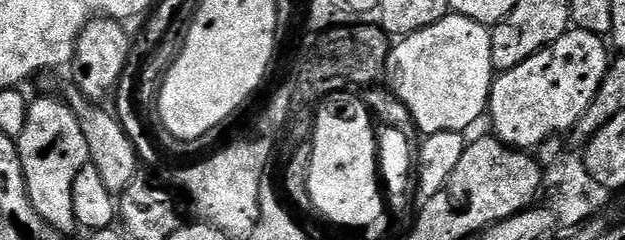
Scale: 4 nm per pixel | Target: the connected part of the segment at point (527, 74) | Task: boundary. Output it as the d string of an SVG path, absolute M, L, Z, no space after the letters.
M569 30L548 48L543 48L537 54L533 54L533 58L521 62L521 66L513 66L513 70L498 73L491 81L489 105L489 120L491 116L491 124L495 127L493 132L498 140L508 148L535 150L549 139L570 133L575 123L585 114L585 110L589 110L607 73L609 55L607 56L607 48L603 44L606 44L604 37Z

